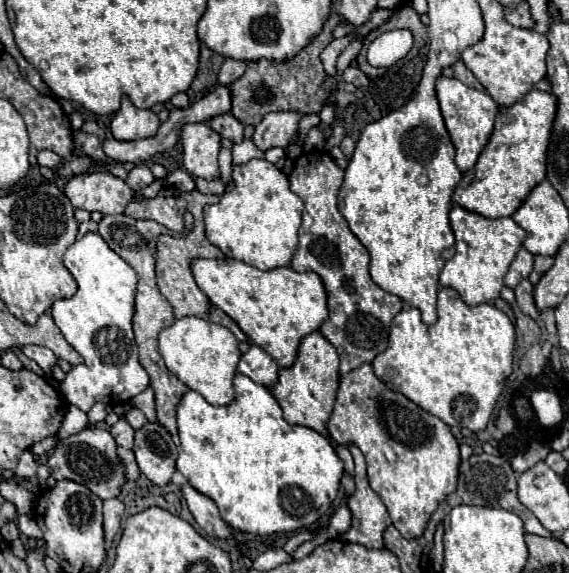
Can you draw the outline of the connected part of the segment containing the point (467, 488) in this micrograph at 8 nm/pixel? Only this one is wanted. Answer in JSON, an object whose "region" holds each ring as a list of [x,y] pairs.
{"region":[[[472,454],[470,460],[462,462],[460,464],[460,474],[458,474],[458,488],[456,492],[452,492],[440,506],[438,510],[430,516],[430,522],[428,522],[428,530],[426,534],[422,536],[422,542],[424,542],[424,548],[430,550],[432,548],[432,542],[428,542],[428,538],[432,538],[436,526],[444,520],[444,516],[454,508],[454,506],[460,506],[460,504],[470,504],[470,506],[492,506],[492,508],[502,508],[502,510],[510,510],[514,514],[518,514],[524,522],[524,530],[530,532],[530,534],[538,534],[538,536],[552,536],[540,522],[538,518],[518,502],[516,498],[516,472],[512,470],[510,462],[506,458],[500,458],[500,456],[492,456],[492,454]]]}

